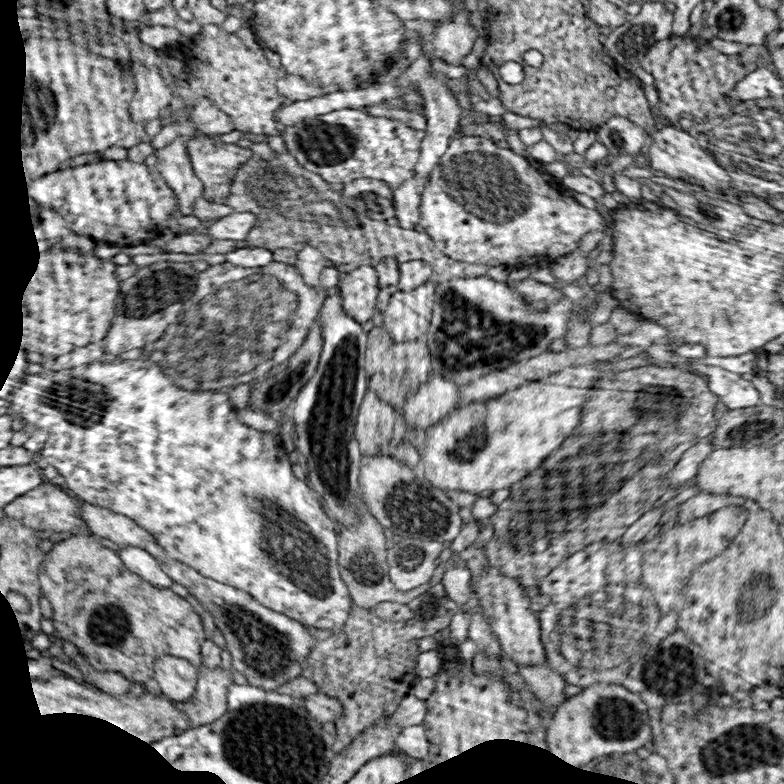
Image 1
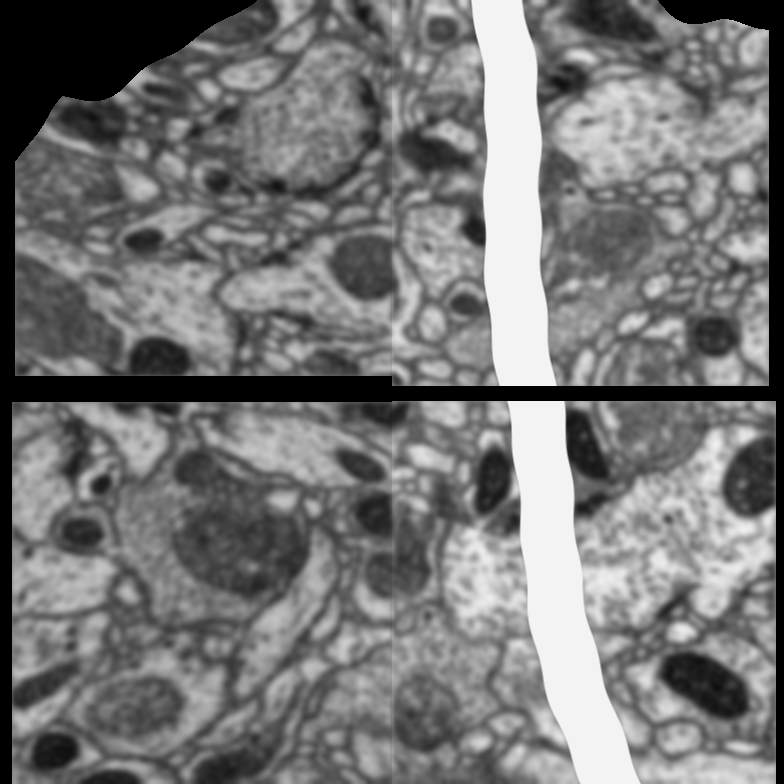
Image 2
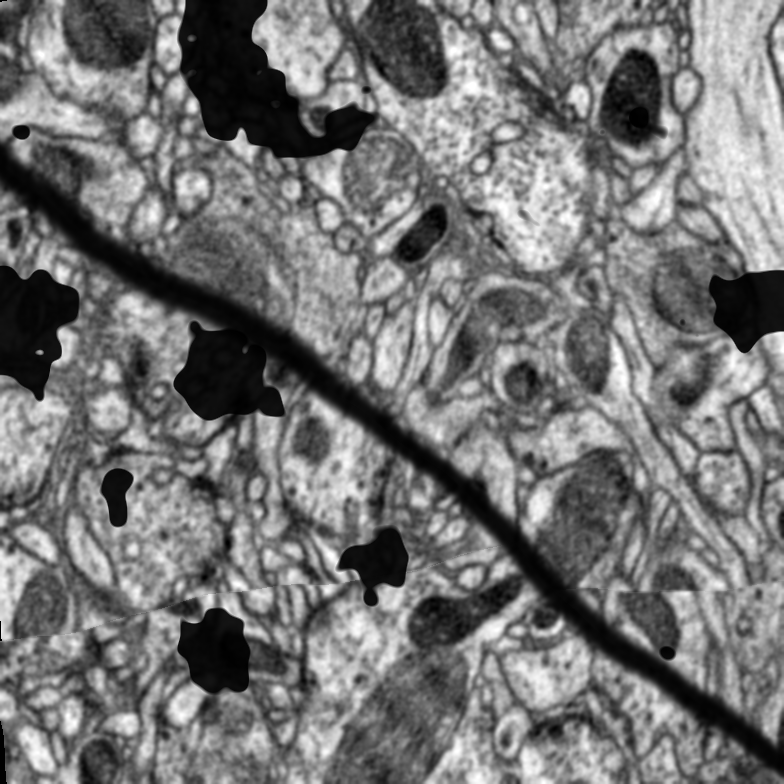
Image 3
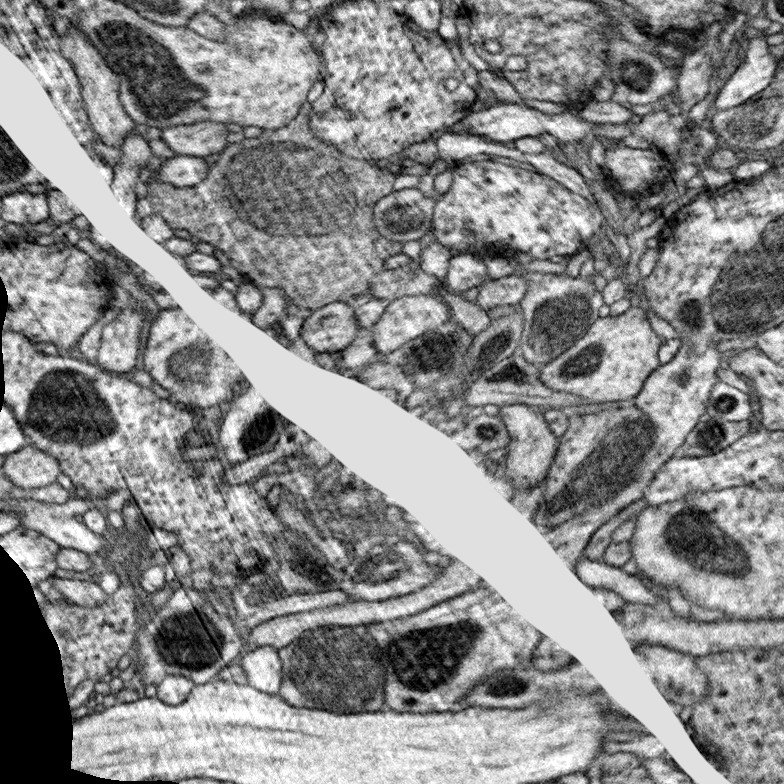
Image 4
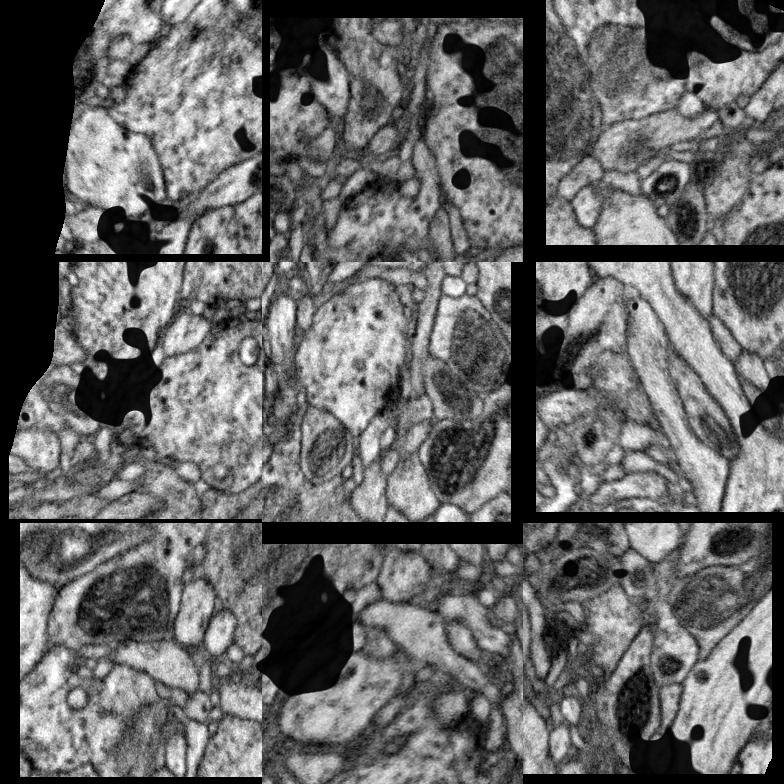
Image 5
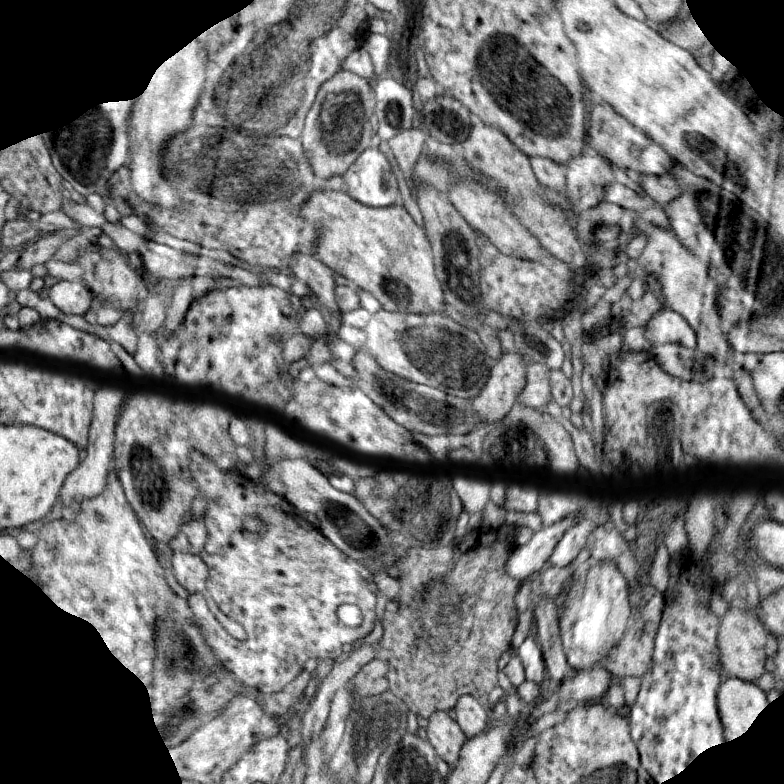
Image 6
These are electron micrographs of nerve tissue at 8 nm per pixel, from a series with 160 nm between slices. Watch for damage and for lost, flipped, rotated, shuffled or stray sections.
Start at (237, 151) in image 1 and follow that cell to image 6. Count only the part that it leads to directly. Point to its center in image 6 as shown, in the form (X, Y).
(469, 714)

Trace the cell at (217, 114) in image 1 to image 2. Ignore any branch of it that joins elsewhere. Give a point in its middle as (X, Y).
(669, 181)

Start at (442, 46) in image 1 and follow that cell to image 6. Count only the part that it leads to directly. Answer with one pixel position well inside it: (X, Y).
(190, 569)

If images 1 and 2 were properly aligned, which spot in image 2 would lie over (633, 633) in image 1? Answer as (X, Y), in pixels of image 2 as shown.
(94, 721)

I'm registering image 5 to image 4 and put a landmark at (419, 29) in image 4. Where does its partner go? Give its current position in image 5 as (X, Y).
(198, 351)

